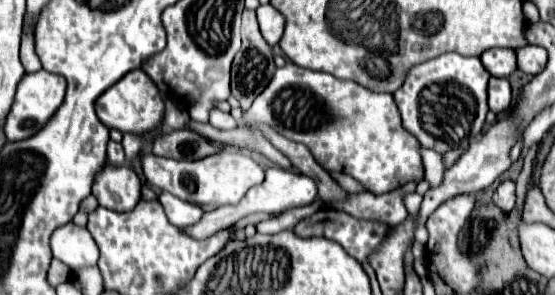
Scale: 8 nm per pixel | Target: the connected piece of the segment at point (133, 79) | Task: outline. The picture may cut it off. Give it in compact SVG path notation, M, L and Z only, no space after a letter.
M131 70L129 74L125 74L125 78L121 78L117 84L107 88L97 98L95 112L107 128L117 128L119 132L145 134L161 124L165 106L163 106L163 98L161 98L157 86L153 84L153 80L143 70Z

